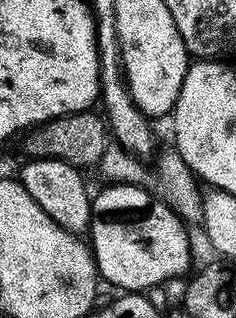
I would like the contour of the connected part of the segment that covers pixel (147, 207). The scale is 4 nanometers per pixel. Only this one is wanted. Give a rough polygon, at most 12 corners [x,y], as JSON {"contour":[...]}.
{"contour":[[143,184],[91,198],[97,274],[147,292],[193,266],[188,227]]}

